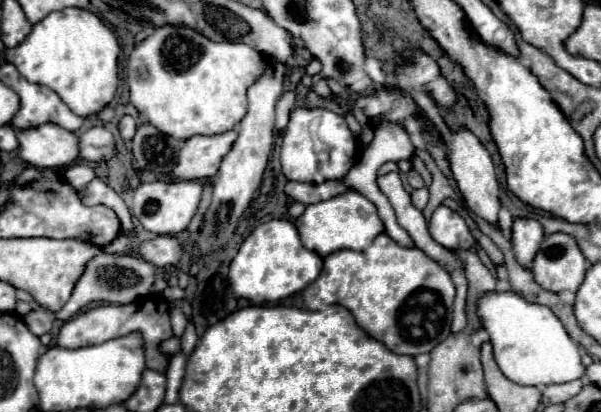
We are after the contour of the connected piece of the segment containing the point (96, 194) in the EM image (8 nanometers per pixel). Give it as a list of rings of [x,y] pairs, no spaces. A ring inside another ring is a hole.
[[[95,177],[85,189],[79,191],[79,197],[81,197],[81,201],[83,201],[85,205],[99,205],[99,203],[101,203],[101,205],[111,207],[111,209],[117,213],[123,231],[125,231],[127,235],[131,233],[131,229],[133,229],[131,213],[129,213],[127,205],[123,203],[123,199],[121,199],[105,181],[101,181],[99,177]]]

